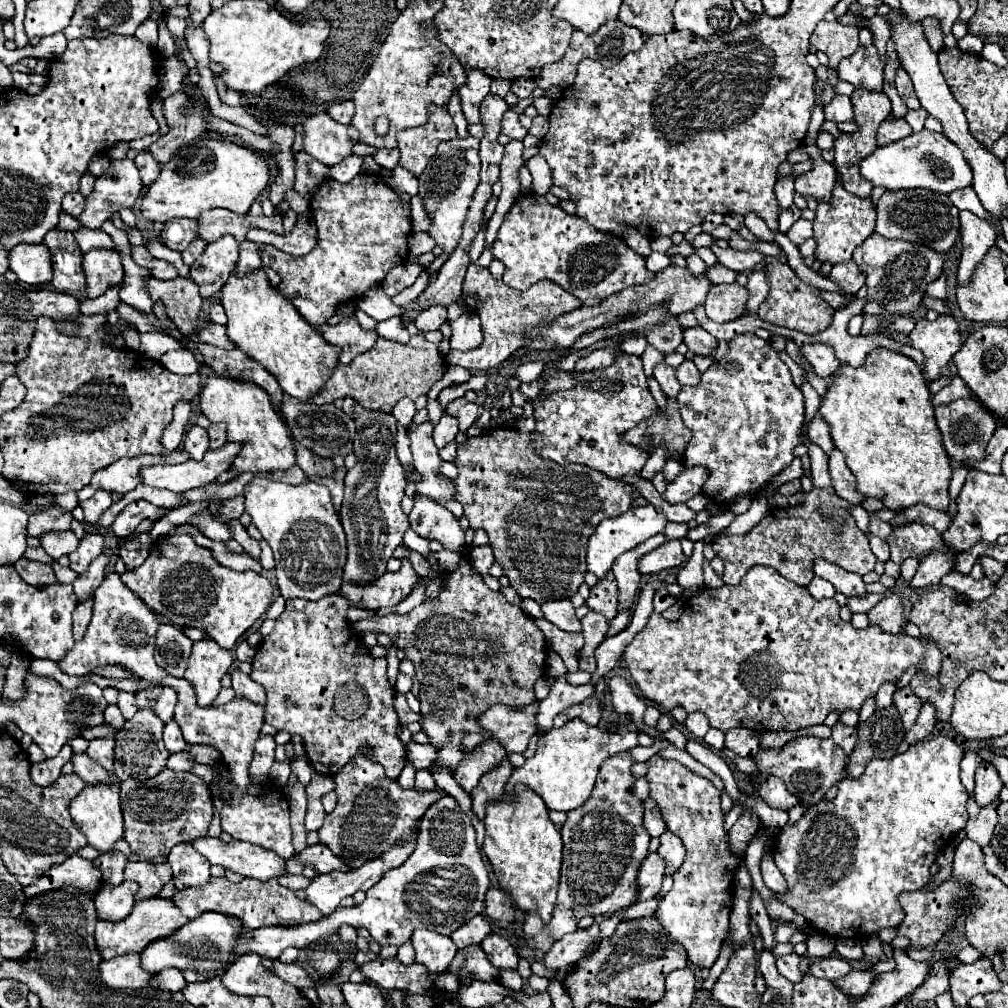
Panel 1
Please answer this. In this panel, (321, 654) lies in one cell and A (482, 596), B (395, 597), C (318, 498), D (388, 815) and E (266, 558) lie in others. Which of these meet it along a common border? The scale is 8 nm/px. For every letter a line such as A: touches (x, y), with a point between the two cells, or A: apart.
A: touches (354, 631)
B: touches (344, 596)
C: touches (311, 600)
D: touches (382, 768)
E: apart

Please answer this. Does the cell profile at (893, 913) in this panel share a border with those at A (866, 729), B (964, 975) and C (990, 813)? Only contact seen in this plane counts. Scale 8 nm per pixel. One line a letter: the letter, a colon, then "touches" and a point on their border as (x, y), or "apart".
A: touches (868, 761)
B: apart
C: touches (967, 811)

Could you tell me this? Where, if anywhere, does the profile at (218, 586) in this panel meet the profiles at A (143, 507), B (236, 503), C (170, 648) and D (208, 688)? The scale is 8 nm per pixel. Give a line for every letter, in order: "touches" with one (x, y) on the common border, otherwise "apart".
A: apart
B: apart
C: touches (173, 624)
D: touches (218, 644)

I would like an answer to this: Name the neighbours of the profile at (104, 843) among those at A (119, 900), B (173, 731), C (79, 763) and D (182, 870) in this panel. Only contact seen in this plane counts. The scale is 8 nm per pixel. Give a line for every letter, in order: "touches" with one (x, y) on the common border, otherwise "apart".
A: apart
B: apart
C: touches (100, 782)
D: apart

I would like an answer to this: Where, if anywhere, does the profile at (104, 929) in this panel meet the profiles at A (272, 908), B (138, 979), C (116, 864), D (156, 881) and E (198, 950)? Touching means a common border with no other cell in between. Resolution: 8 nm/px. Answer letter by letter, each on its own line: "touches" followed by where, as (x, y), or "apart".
A: touches (180, 909)
B: touches (123, 954)
C: apart
D: touches (146, 899)
E: touches (167, 939)

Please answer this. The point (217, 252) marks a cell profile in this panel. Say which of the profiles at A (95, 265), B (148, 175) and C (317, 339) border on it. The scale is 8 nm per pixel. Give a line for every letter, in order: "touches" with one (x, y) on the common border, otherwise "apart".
A: apart
B: apart
C: touches (225, 282)

